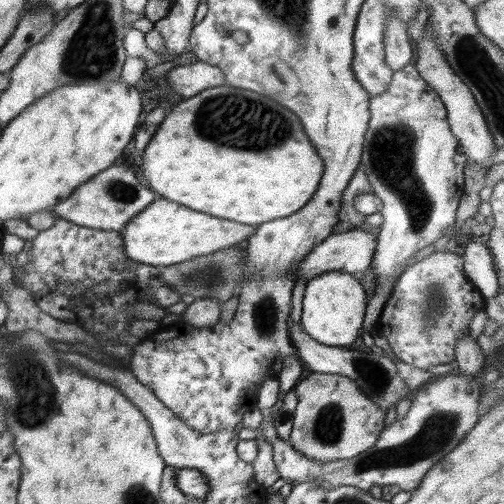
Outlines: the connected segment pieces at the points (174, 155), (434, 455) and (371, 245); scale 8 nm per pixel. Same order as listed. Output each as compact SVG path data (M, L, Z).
M228 84L207 88L174 106L158 126L142 157L143 174L157 196L248 226L284 218L300 210L314 196L324 171L321 157L294 112L262 93L230 88Z
M455 373L436 376L426 382L426 386L418 392L400 422L396 420L386 426L374 446L349 459L322 461L306 457L277 436L272 416L264 417L258 431L272 444L278 474L286 481L313 482L332 487L353 486L366 493L369 493L372 486L394 484L400 490L411 492L420 485L430 467L452 451L474 424L478 423L481 417L478 406L482 385L481 379L470 379Z
M348 229L342 233L332 233L328 235L320 244L312 248L312 252L300 262L298 266L298 276L306 279L306 282L313 279L314 276L320 275L326 271L344 271L347 273L363 274L372 263L372 257L377 245L377 236L366 229Z

